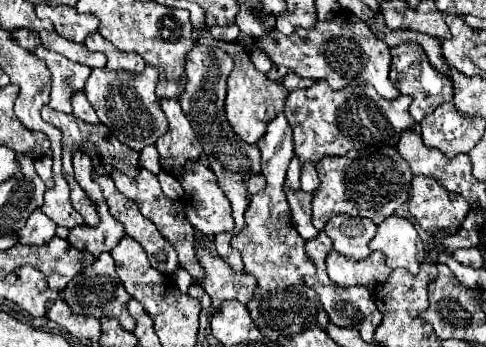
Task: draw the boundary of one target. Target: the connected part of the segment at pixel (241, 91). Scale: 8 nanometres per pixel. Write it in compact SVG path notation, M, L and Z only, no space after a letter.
M203 34L203 38L199 38L195 44L199 46L217 46L221 50L225 50L235 66L227 78L227 98L225 98L225 114L227 114L227 120L231 122L231 128L233 132L249 142L249 144L255 144L267 130L267 124L283 112L283 106L285 106L285 98L287 98L287 90L281 88L279 84L269 84L267 76L263 72L259 72L255 68L255 64L251 62L251 56L247 54L247 50L239 44L239 42L223 42L223 40L215 40L211 34Z

